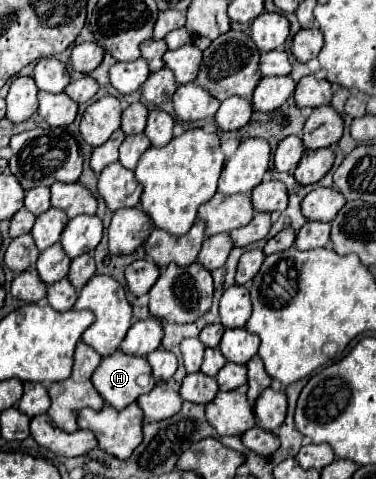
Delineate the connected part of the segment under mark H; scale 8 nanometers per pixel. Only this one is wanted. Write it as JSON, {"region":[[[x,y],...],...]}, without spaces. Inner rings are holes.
{"region":[[[120,351],[102,359],[100,367],[92,375],[92,383],[102,399],[118,411],[122,411],[124,407],[134,403],[138,395],[154,387],[146,357],[122,355]],[[142,375],[144,381],[140,381]]]}

